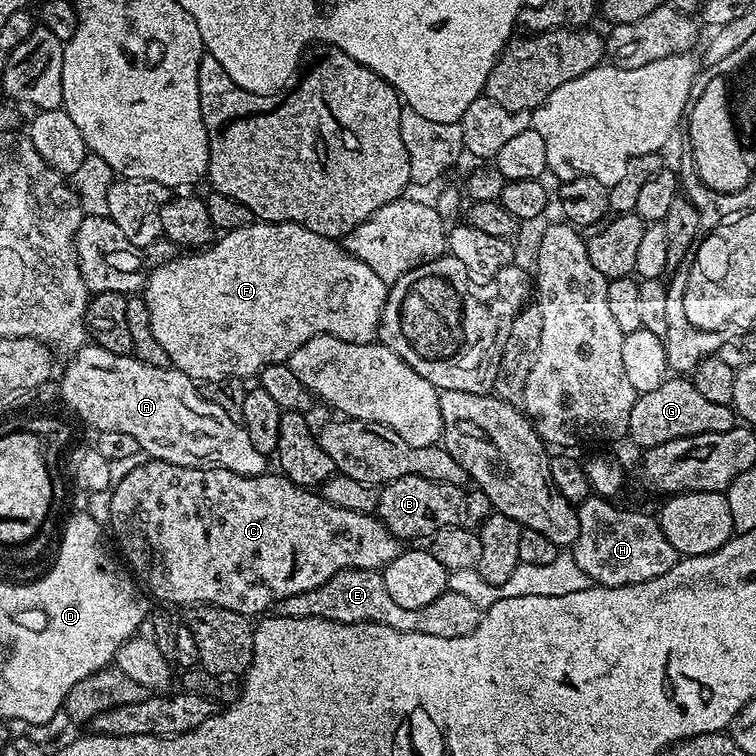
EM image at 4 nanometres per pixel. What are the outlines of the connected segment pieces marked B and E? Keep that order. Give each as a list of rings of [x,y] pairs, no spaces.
[[[407,476],[391,480],[379,489],[376,502],[378,519],[385,524],[401,542],[416,542],[419,536],[431,538],[438,530],[461,523],[464,515],[466,492],[461,485],[434,482],[421,476]]]
[[[371,568],[342,570],[313,592],[303,592],[280,601],[278,612],[290,618],[322,618],[343,624],[385,624],[403,632],[434,634],[434,638],[462,638],[476,629],[482,615],[482,609],[470,602],[470,599],[452,591],[434,598],[430,606],[406,610],[398,606],[394,598],[390,598],[383,575]]]

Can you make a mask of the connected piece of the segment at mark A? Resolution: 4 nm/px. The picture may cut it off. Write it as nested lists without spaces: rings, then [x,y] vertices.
[[[88,342],[76,349],[72,360],[64,368],[64,377],[60,380],[60,396],[64,399],[64,404],[77,416],[80,420],[85,420],[90,427],[96,428],[97,433],[104,431],[118,431],[119,433],[130,434],[136,438],[149,458],[161,460],[162,462],[170,462],[174,466],[190,466],[191,468],[225,468],[234,474],[242,474],[243,476],[262,476],[269,471],[269,457],[254,447],[254,442],[250,442],[250,434],[246,434],[243,423],[238,422],[237,417],[231,416],[226,410],[222,410],[222,406],[218,406],[214,402],[210,402],[206,398],[202,398],[197,381],[189,378],[186,374],[182,374],[174,367],[159,368],[158,366],[150,366],[137,360],[135,356],[129,354],[119,356],[118,354],[110,354],[110,350],[102,350],[96,344]]]

